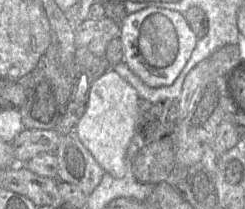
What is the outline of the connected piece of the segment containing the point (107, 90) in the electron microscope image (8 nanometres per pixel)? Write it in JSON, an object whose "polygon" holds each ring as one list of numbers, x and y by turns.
{"polygon":[[112,69,94,79,85,113,73,134,93,155,105,173,118,179,125,174,125,154,136,130,138,93]]}

